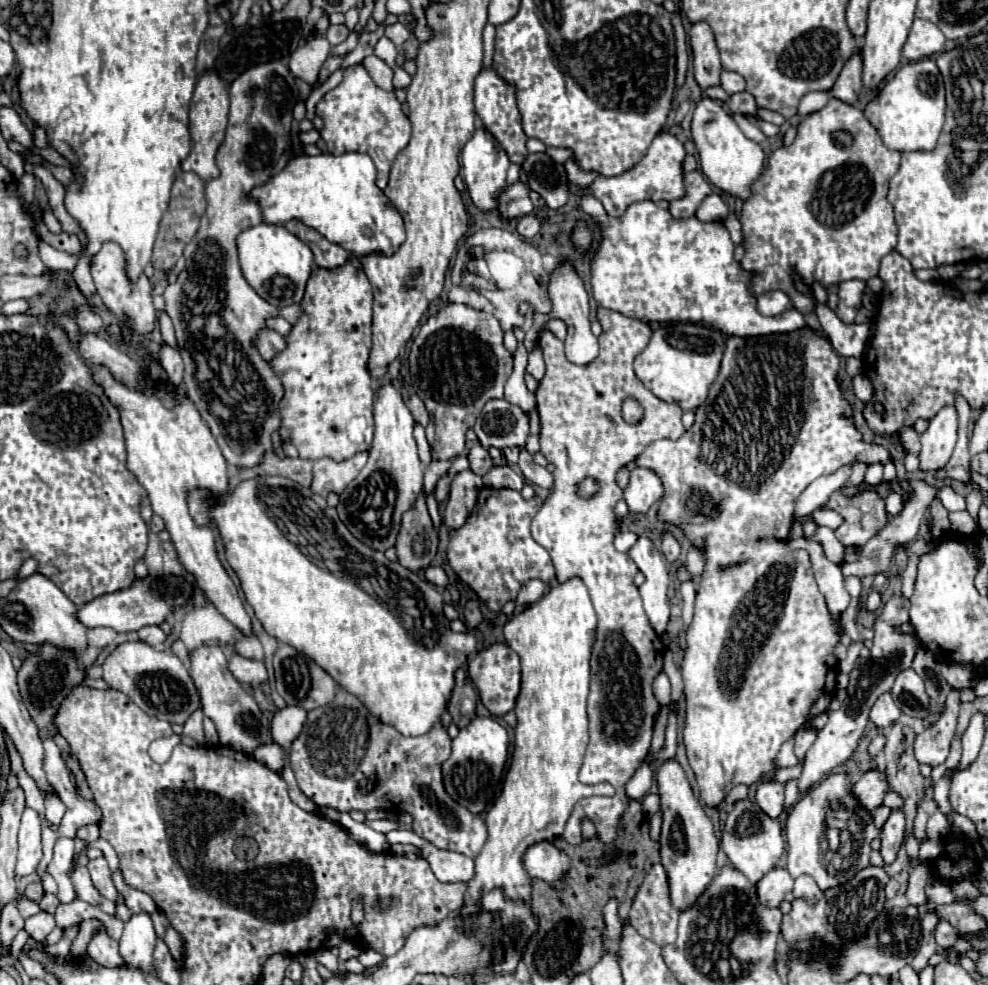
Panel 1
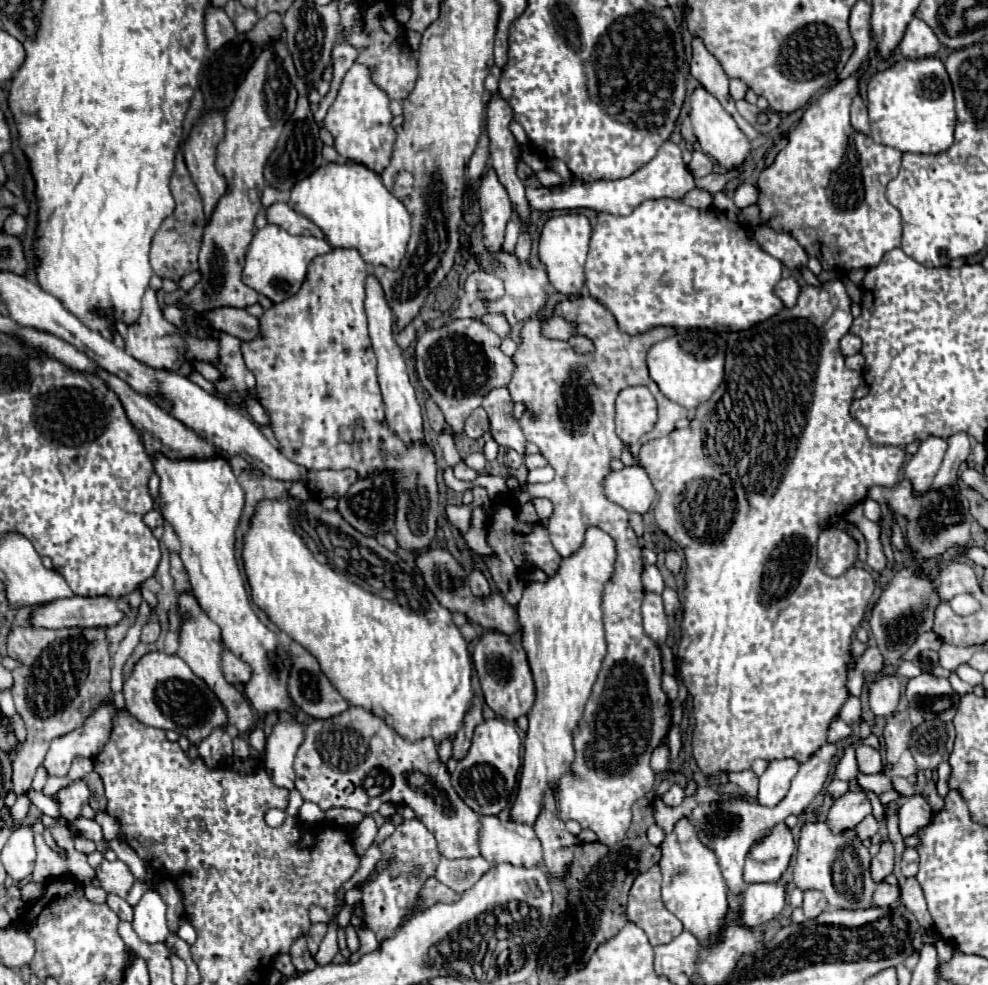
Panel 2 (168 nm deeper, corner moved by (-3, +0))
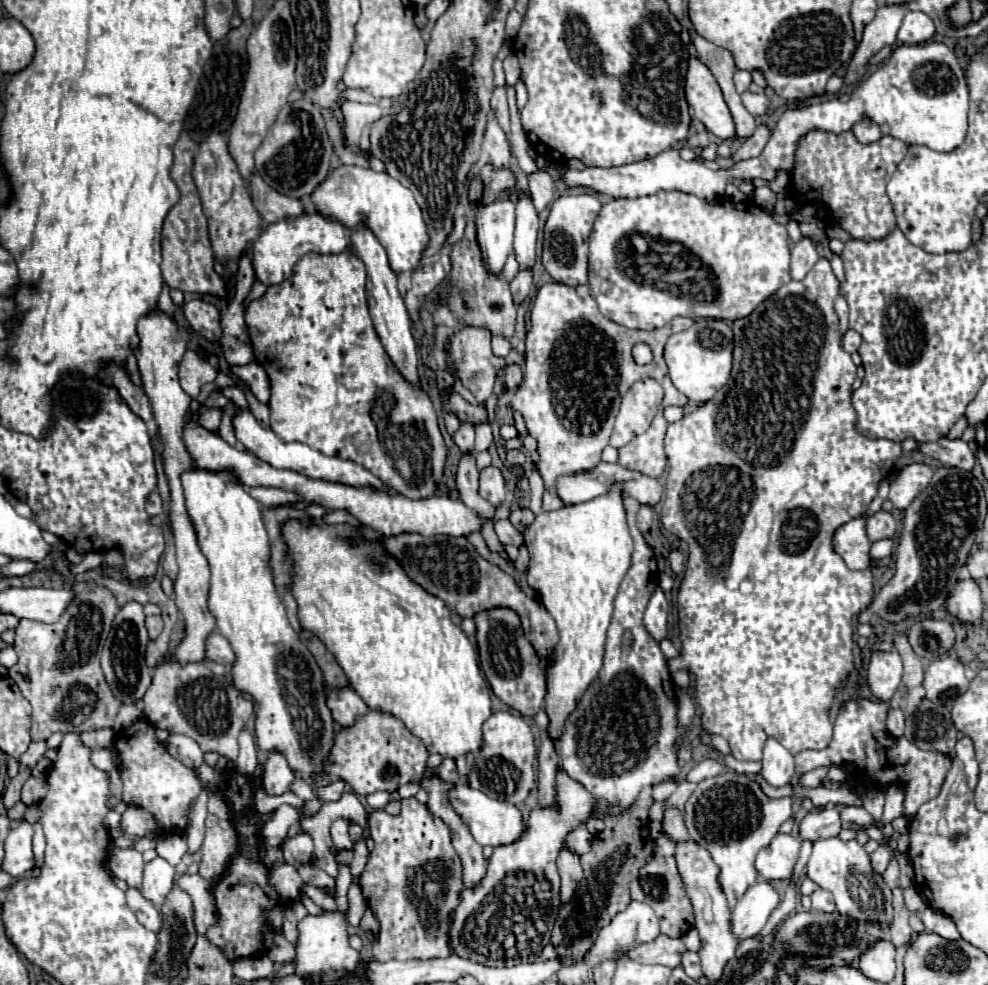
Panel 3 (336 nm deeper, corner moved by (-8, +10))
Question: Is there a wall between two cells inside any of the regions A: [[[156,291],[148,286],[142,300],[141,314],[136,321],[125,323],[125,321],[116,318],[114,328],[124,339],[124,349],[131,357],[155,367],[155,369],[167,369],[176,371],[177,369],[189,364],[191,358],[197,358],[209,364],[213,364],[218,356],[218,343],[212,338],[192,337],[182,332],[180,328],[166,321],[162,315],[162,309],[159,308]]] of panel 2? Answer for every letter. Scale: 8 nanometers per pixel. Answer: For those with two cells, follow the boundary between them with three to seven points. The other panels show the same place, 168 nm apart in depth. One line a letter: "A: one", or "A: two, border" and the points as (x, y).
A: one

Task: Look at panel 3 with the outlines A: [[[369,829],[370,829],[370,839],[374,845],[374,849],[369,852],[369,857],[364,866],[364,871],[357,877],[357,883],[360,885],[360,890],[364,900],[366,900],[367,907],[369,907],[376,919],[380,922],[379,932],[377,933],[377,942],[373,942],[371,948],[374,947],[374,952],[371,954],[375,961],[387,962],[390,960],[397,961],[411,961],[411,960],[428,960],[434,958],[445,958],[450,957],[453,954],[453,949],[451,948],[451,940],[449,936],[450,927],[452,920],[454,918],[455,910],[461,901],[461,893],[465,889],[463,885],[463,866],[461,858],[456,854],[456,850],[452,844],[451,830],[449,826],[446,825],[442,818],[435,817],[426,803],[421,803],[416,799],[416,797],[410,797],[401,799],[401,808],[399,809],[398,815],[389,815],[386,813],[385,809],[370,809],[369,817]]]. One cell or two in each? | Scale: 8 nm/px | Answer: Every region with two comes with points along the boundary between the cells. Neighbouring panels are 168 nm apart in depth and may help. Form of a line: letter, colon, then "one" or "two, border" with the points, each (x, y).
A: one

